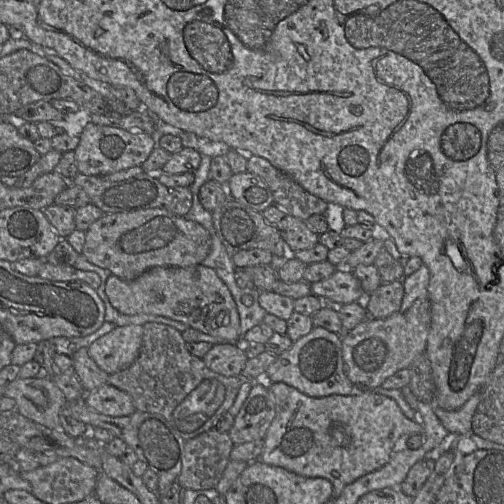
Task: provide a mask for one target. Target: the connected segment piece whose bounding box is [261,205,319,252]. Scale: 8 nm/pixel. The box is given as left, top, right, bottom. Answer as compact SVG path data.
M269 206L261 214L269 224L278 229L292 252L309 249L319 243L319 235L304 220L288 214L280 207Z

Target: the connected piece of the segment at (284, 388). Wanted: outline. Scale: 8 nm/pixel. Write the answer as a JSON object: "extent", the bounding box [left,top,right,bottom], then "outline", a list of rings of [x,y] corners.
{"extent":[260,382,423,497],"outline":[[[282,382],[271,383],[268,390],[274,399],[276,414],[263,440],[260,460],[298,475],[326,478],[333,485],[333,497],[339,496],[348,484],[384,466],[403,435],[423,432],[422,425],[407,418],[393,399],[370,389],[356,390],[351,395],[334,394],[321,398],[307,396]]]}

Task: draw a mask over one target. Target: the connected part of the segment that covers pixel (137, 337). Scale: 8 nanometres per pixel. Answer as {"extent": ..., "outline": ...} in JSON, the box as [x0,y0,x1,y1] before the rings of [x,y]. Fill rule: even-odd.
{"extent":[89,325,143,373],"outline":[[[141,325],[116,326],[89,347],[90,357],[106,373],[129,367],[137,358],[143,340]]]}

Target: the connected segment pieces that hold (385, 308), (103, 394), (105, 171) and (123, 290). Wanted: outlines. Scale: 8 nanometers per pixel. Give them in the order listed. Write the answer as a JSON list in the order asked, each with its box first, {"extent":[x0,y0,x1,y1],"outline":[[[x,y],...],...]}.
[{"extent":[365,280,404,318],"outline":[[[402,280],[382,283],[374,292],[367,295],[365,308],[371,318],[386,318],[401,308],[404,297]]]},{"extent":[84,384,136,417],"outline":[[[104,384],[91,392],[86,392],[84,398],[92,410],[106,416],[124,417],[136,411],[131,396],[110,384]]]},{"extent":[74,122,157,176],"outline":[[[89,122],[79,136],[79,144],[74,150],[78,172],[87,176],[105,176],[132,167],[141,166],[147,160],[157,144],[157,135],[142,131],[126,130],[117,127],[97,125]]]},{"extent":[105,264,241,343],"outline":[[[202,264],[184,268],[154,267],[134,280],[123,280],[111,275],[105,282],[105,293],[112,307],[122,314],[163,316],[186,324],[204,334],[212,335],[223,342],[241,343],[240,317],[235,300],[214,269]]]}]

